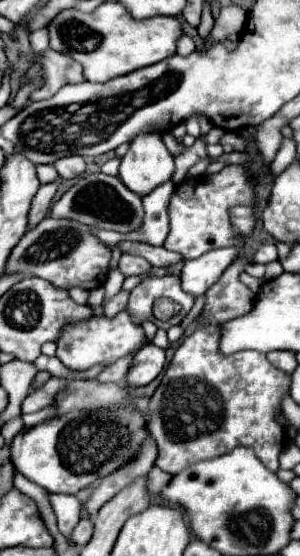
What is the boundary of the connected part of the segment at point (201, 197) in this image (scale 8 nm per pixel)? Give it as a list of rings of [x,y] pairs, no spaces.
[[[228,164],[224,170],[212,176],[188,178],[176,186],[168,204],[168,218],[170,218],[170,232],[164,242],[164,248],[180,252],[186,260],[198,258],[208,250],[226,248],[226,246],[244,246],[244,238],[236,234],[230,222],[230,208],[232,206],[256,206],[256,190],[252,176],[242,166]]]

